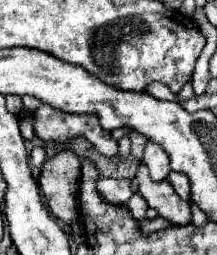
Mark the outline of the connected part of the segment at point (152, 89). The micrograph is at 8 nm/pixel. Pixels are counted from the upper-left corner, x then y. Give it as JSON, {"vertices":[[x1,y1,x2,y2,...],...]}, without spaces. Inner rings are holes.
{"vertices":[[149,83,149,85,147,85,147,93,149,93,151,97,155,97,155,99,179,101,179,99,175,97,175,93,171,93,171,91,169,91,169,87,165,87,163,83]]}

